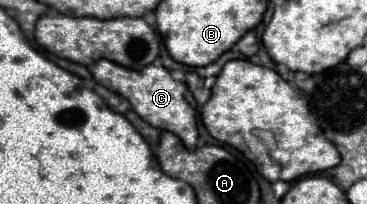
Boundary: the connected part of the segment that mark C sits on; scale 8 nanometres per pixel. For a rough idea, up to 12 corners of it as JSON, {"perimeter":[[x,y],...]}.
{"perimeter":[[103,59],[93,77],[149,125],[197,145],[197,103],[165,67]]}

